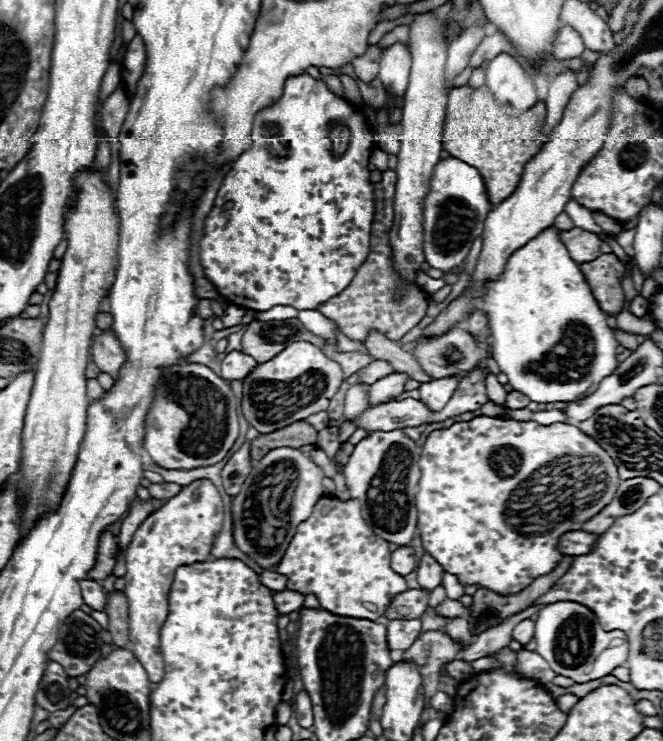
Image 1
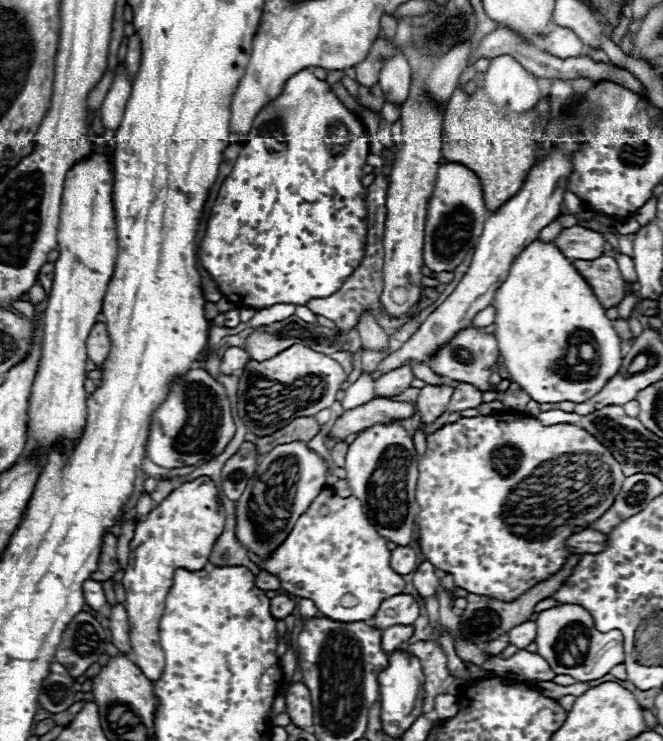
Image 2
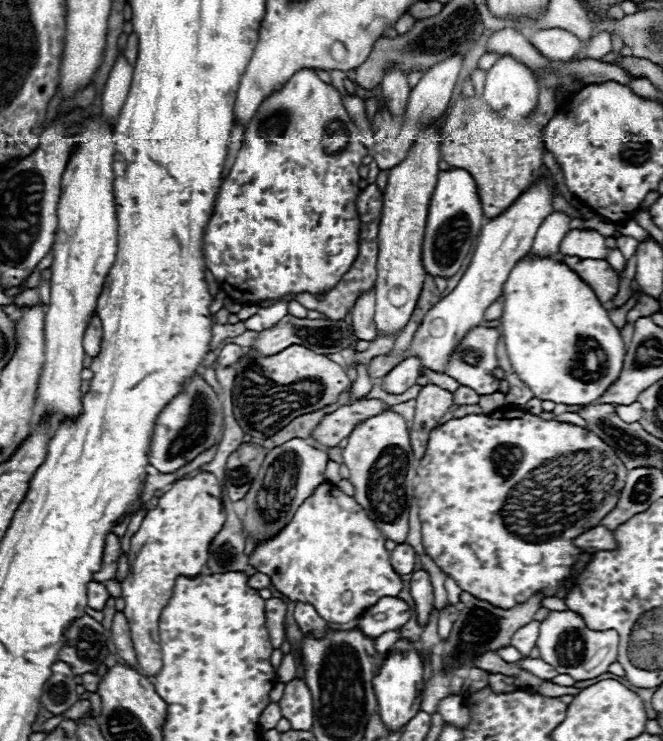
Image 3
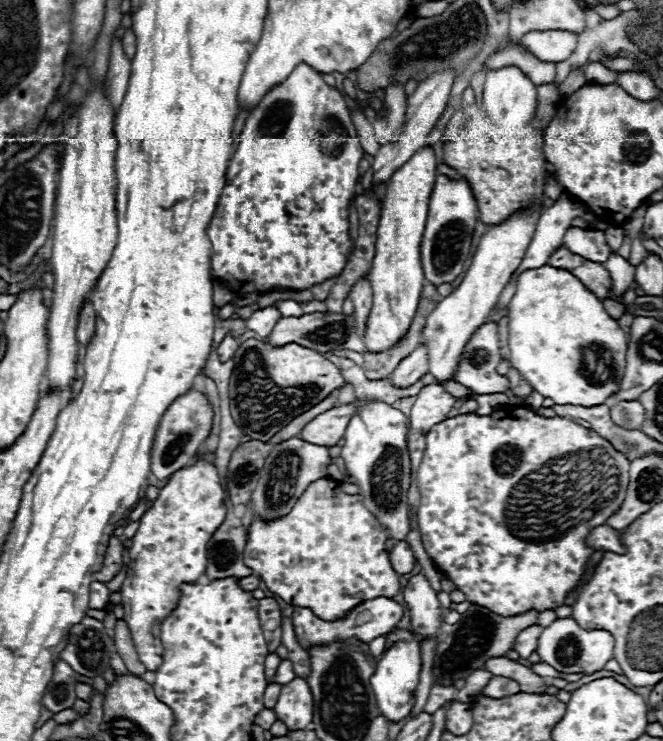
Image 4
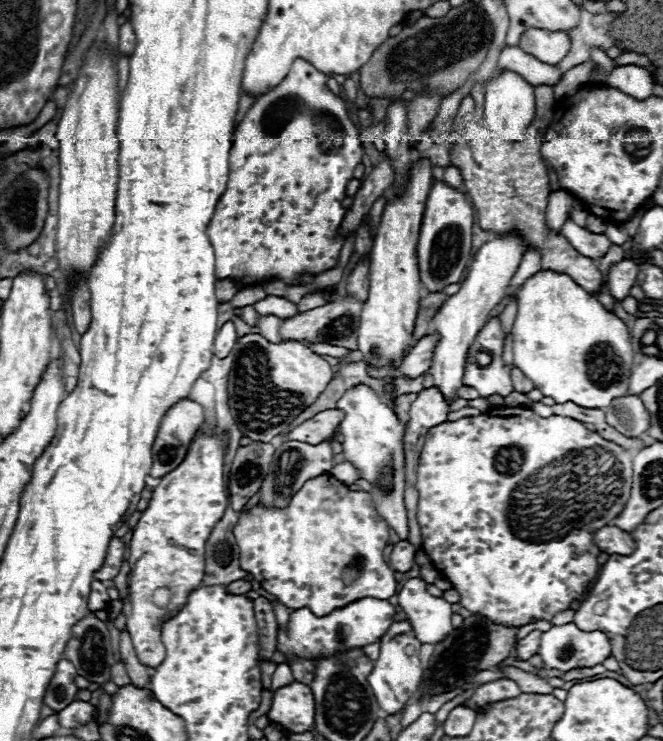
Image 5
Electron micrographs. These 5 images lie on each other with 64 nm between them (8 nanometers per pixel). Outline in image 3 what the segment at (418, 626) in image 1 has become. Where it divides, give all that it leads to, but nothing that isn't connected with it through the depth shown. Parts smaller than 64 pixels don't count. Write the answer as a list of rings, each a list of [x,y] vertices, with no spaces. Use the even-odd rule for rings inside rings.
[[[398,630],[384,632],[382,636],[378,636],[378,638],[376,638],[376,650],[378,650],[380,654],[386,654],[386,652],[394,646],[394,642],[398,642],[400,638],[402,638],[402,634],[400,634]]]

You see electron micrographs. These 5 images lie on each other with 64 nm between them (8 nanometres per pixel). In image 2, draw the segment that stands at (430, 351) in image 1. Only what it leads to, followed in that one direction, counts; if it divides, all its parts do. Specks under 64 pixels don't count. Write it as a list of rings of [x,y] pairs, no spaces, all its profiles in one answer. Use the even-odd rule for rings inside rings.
[[[466,328],[466,330],[458,332],[458,336],[454,336],[454,340],[450,340],[450,344],[440,348],[428,360],[428,366],[430,366],[430,370],[434,370],[440,376],[448,376],[458,382],[474,384],[482,392],[486,392],[486,390],[490,390],[488,376],[492,374],[492,364],[496,362],[496,356],[498,356],[498,346],[496,346],[496,338],[492,334],[482,334],[476,328]]]

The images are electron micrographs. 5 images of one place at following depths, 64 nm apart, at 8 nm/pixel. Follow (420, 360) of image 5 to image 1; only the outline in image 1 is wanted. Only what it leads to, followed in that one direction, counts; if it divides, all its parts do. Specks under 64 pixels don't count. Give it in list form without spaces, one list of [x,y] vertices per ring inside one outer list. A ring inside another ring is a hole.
[[[392,372],[392,374],[376,380],[368,388],[368,406],[384,404],[384,402],[390,402],[396,396],[400,396],[404,392],[406,380],[408,380],[408,376],[406,374],[400,374],[400,372]]]

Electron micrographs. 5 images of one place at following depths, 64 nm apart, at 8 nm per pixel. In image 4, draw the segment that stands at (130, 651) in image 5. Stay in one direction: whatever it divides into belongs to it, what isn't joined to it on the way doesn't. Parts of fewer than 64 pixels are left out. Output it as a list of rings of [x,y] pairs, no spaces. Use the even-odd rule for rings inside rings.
[[[118,620],[116,622],[116,628],[114,628],[114,642],[116,642],[116,650],[120,654],[120,658],[124,660],[126,668],[130,674],[134,676],[142,676],[146,672],[146,668],[142,666],[142,662],[138,660],[138,654],[136,654],[136,648],[132,644],[132,638],[130,638],[130,630],[128,630],[128,624],[124,620]]]

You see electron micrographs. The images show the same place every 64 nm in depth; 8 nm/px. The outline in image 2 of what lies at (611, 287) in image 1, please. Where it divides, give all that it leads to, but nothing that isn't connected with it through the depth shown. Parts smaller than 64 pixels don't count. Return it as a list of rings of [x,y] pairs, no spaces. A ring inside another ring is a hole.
[[[604,254],[592,262],[588,260],[574,260],[572,262],[576,270],[582,274],[582,278],[590,284],[592,292],[596,294],[598,302],[604,308],[618,306],[624,298],[624,280],[618,270],[618,262]]]

